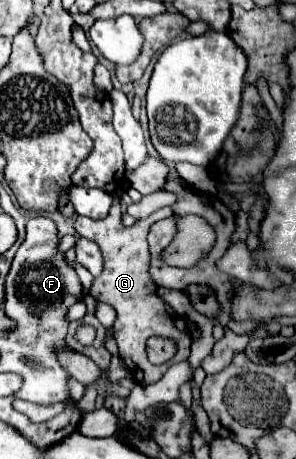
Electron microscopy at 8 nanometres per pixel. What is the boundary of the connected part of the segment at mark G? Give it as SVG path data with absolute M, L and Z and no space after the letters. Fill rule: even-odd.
M123 191L116 193L107 218L91 220L91 218L85 218L85 216L77 216L75 230L77 230L79 236L93 240L101 248L103 272L97 278L93 278L89 294L97 300L103 300L103 302L111 304L117 310L117 320L113 322L111 330L113 330L113 336L115 336L117 346L119 346L119 358L131 370L135 382L141 384L141 386L147 386L147 384L157 382L169 366L189 358L189 346L191 346L193 338L189 336L189 332L187 332L189 328L183 326L181 318L179 318L179 326L175 326L177 316L171 316L165 308L161 310L157 306L157 302L153 302L153 292L155 292L157 286L149 280L149 272L147 272L149 260L151 260L149 246L147 246L147 230L153 222L173 216L173 210L171 208L161 208L161 210L153 212L149 218L139 220L133 226L125 228L122 224L120 208L123 193ZM149 336L161 336L161 338L173 340L177 344L175 356L161 366L153 366L147 360L147 350L145 350L145 342L147 342Z

